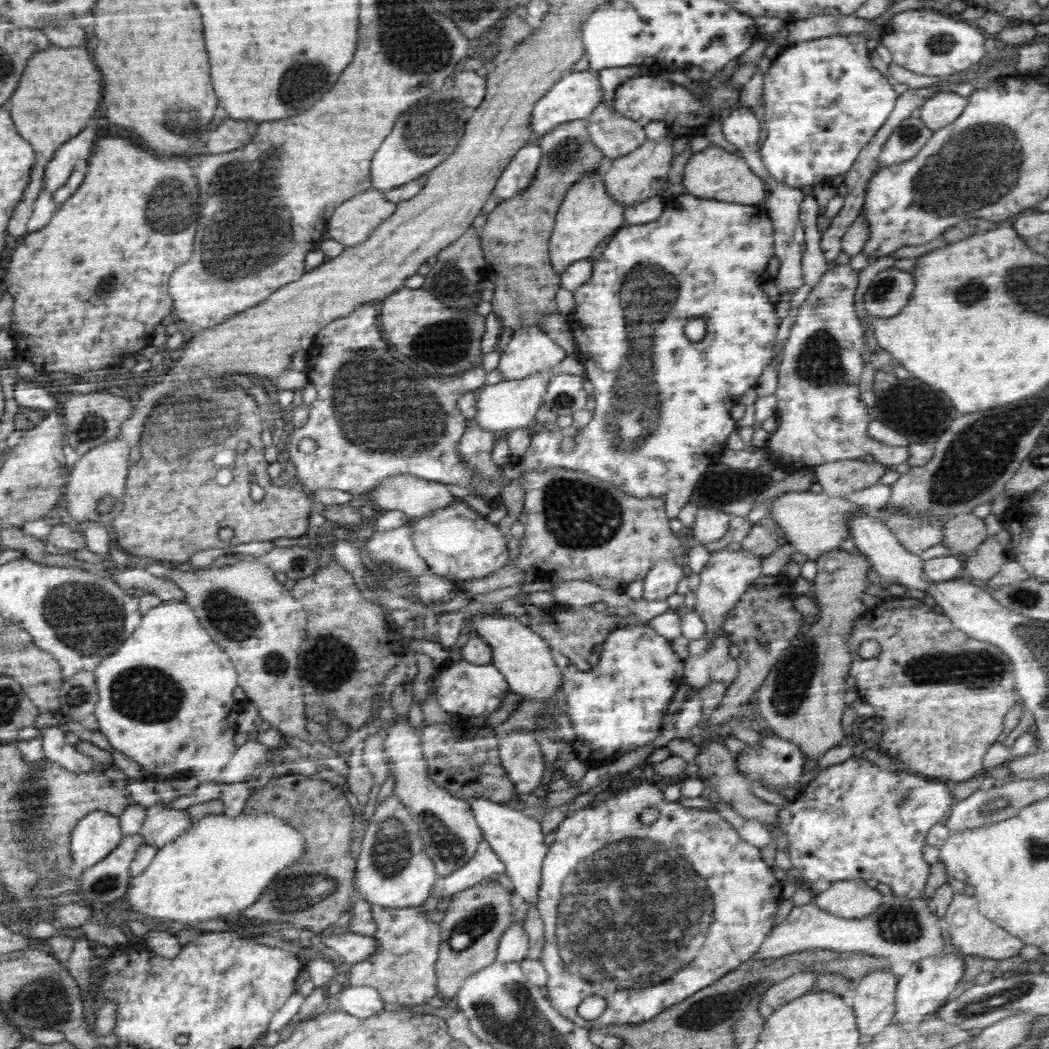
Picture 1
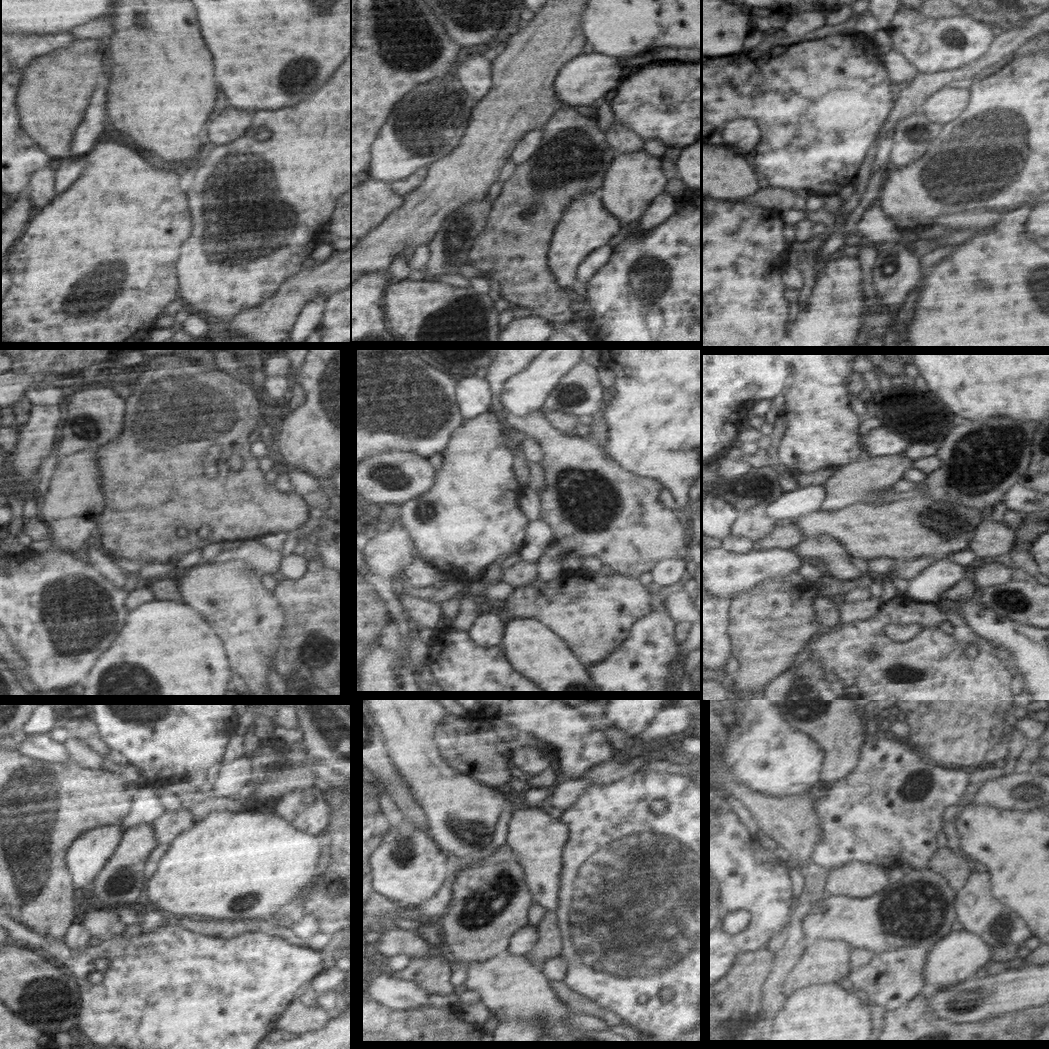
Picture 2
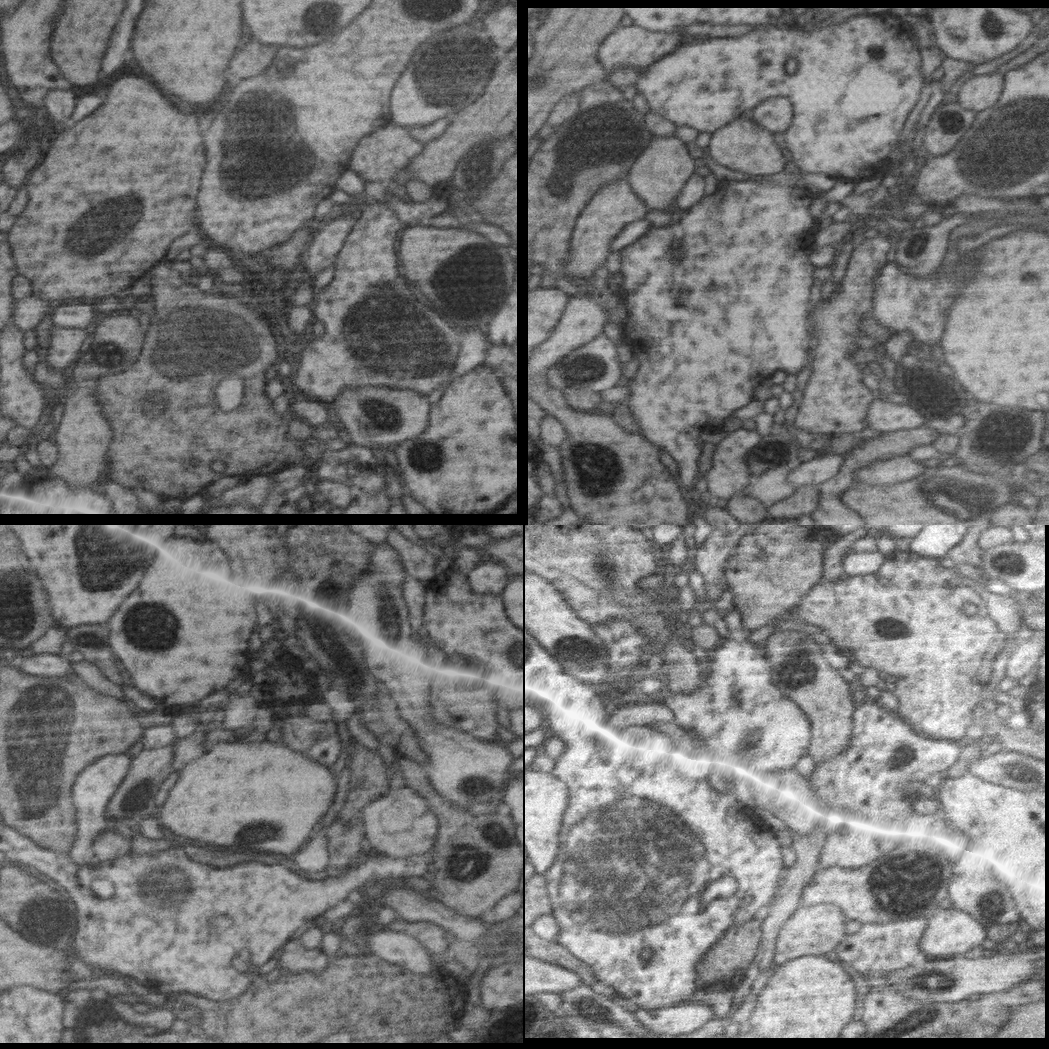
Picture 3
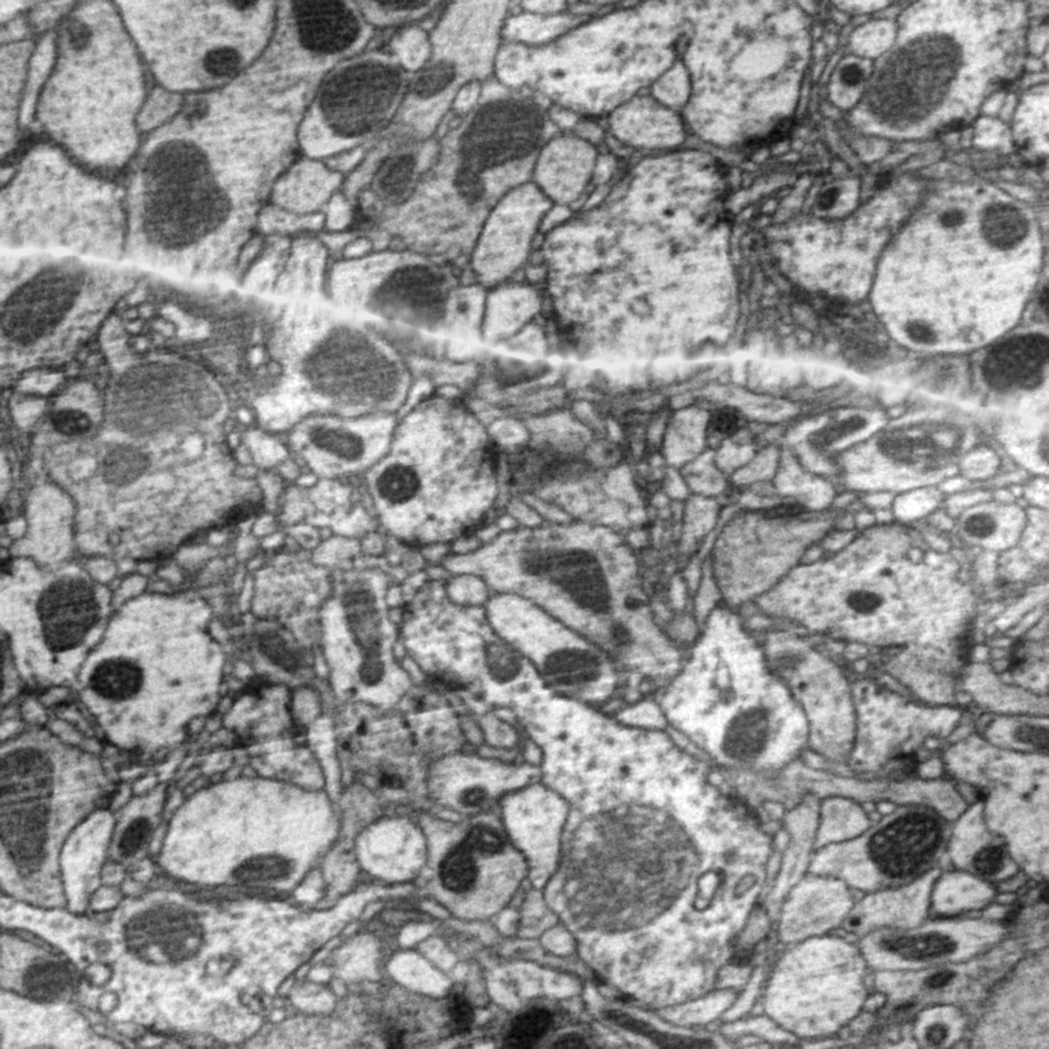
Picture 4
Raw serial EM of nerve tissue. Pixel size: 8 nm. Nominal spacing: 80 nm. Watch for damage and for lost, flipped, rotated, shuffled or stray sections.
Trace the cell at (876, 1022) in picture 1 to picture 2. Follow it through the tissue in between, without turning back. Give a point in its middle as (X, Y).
(894, 976)

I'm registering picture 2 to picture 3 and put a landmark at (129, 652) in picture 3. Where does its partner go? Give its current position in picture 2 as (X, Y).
(114, 725)

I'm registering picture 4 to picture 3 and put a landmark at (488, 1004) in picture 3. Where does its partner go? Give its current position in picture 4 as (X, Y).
(499, 1015)

